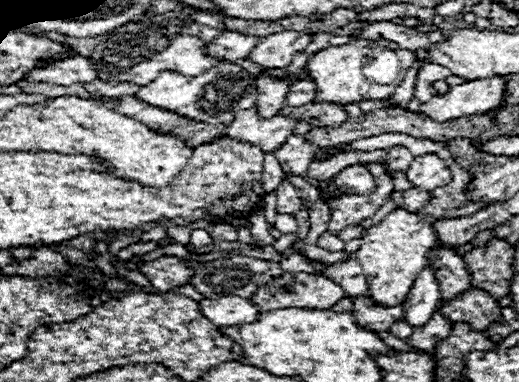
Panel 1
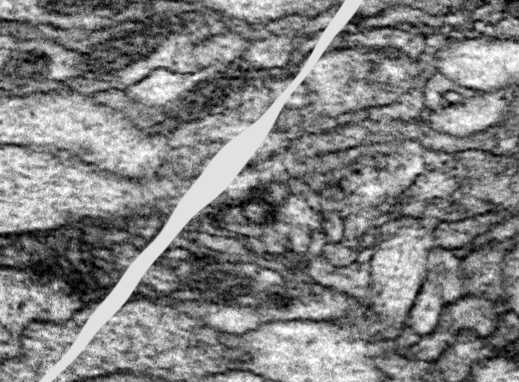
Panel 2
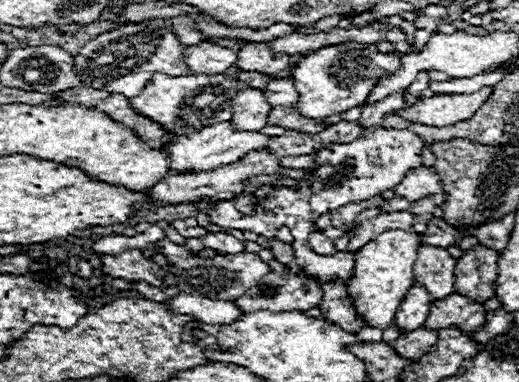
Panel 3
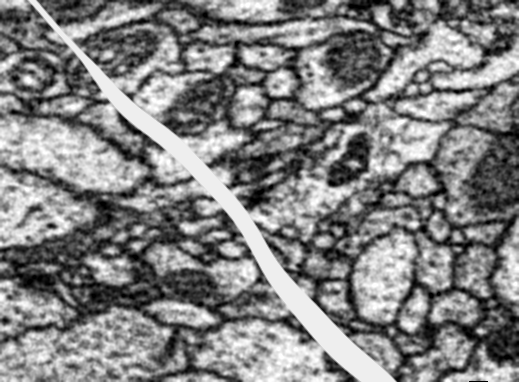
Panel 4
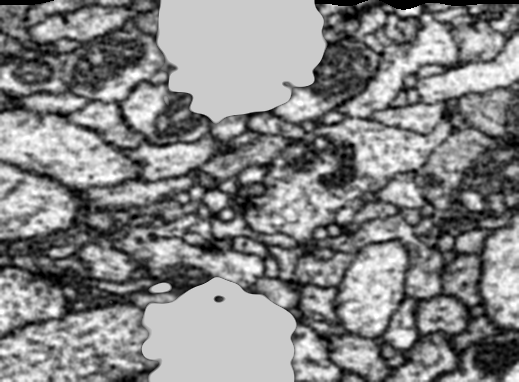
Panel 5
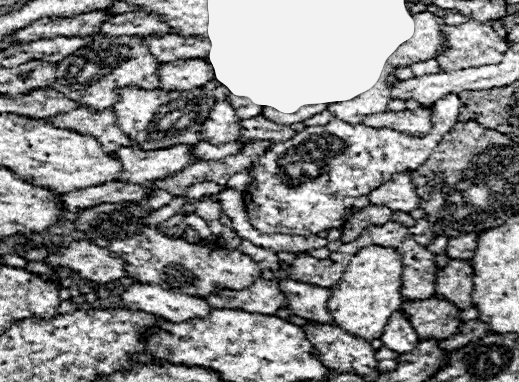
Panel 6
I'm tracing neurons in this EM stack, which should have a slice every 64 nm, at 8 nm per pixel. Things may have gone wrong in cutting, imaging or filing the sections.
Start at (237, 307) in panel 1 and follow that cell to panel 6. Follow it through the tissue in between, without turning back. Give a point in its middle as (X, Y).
(151, 298)

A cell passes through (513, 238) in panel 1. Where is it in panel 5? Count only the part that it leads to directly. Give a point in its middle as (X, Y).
(469, 243)

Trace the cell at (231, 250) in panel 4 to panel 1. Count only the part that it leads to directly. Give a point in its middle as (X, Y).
(199, 238)

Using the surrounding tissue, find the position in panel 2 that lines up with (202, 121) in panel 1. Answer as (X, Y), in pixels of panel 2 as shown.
(192, 113)

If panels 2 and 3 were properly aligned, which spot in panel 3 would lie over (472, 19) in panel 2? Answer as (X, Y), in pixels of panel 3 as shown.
(461, 10)

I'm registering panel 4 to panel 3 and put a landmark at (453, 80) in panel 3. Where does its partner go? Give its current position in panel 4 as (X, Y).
(458, 74)

